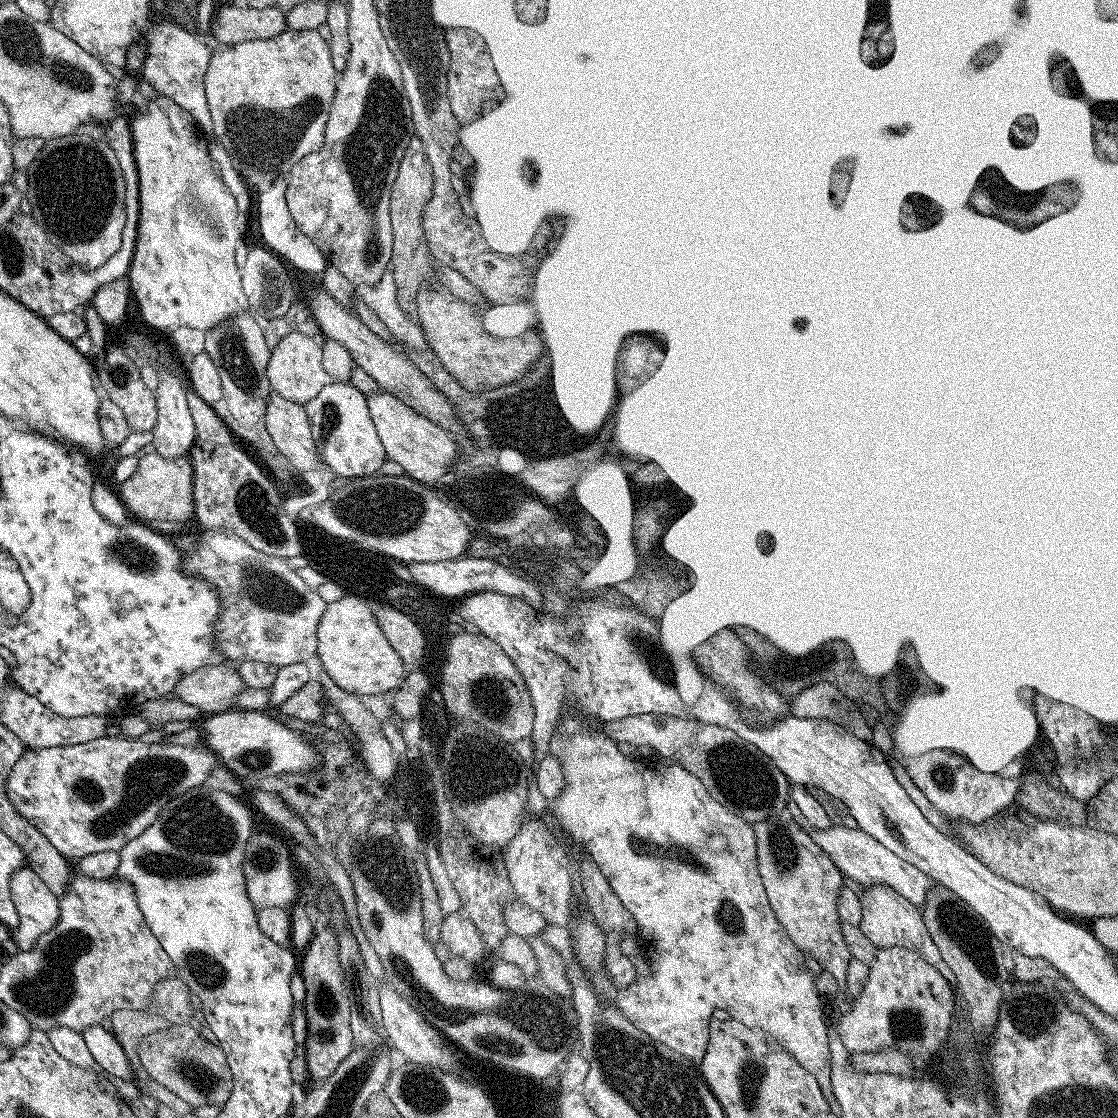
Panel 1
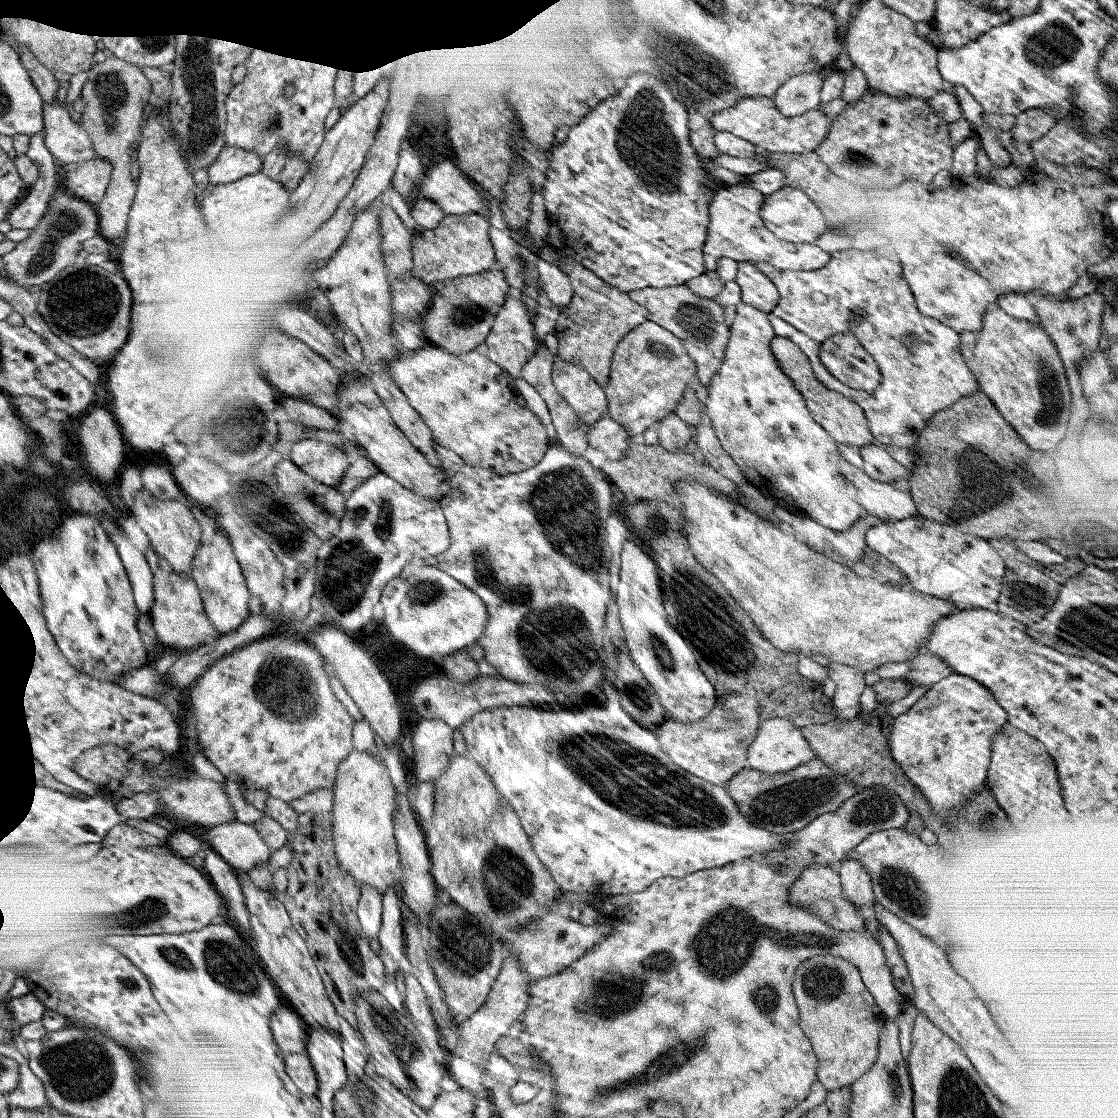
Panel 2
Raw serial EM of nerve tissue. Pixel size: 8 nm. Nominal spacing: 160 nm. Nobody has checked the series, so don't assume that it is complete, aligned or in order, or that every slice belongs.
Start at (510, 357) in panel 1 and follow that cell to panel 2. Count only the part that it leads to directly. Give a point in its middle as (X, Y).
(473, 410)

